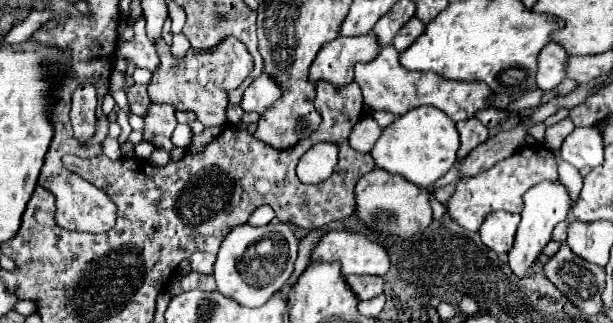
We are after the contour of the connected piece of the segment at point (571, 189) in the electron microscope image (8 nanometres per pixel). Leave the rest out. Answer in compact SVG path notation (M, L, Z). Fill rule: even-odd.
M554 152L556 154L556 160L558 160L558 174L560 174L560 182L566 186L566 190L568 190L568 194L572 196L572 206L574 206L574 202L578 202L578 196L580 196L580 190L582 190L582 176L580 176L580 172L572 166L572 164L568 164L568 162L564 162L562 158L560 158L560 152Z

